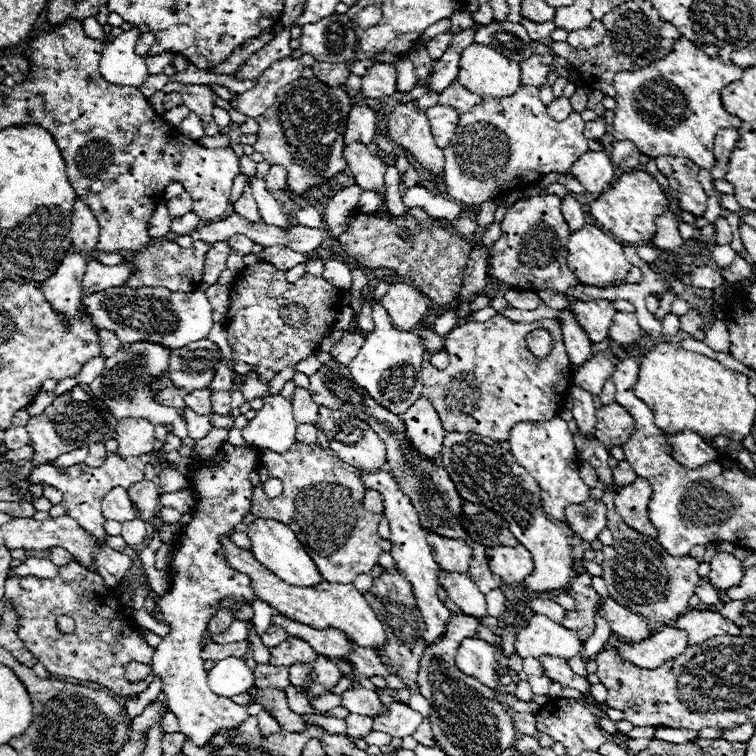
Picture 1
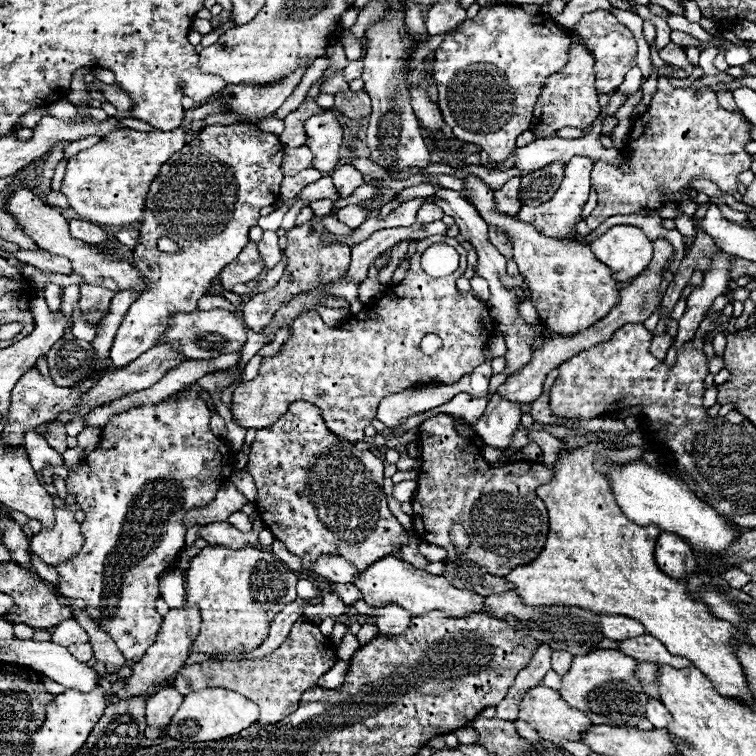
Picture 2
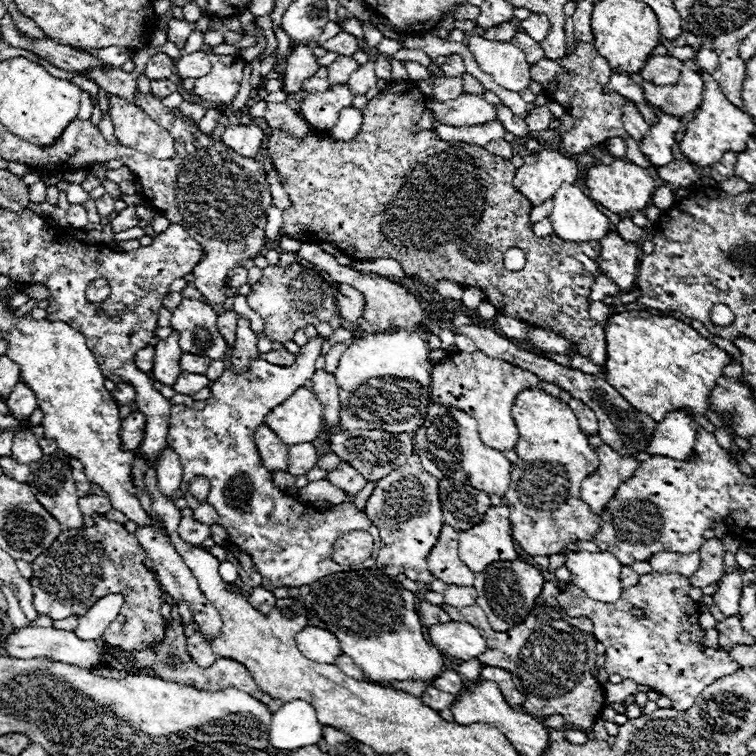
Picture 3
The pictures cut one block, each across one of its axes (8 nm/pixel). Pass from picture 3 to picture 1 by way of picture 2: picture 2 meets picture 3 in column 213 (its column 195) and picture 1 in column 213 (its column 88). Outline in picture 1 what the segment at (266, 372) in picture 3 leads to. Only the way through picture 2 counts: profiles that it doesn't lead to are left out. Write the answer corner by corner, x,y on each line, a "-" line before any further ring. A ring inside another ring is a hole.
224,442
220,446
220,450
216,454
212,454
210,458
198,460
192,464
190,486
198,494
198,504
194,508
194,516
190,518
188,526
184,528
182,536
178,538
178,542
174,546
174,556
168,566
168,592
158,600
158,608
164,616
164,622
170,626
170,632
158,644
158,648
152,656
152,664
148,668
156,678
162,680
162,692
166,694
168,710
176,714
176,718
180,722
180,730
190,740
194,740
194,744
206,744
206,740
210,740
210,736
214,736
214,732
236,728
248,716
246,706
238,706
230,698
218,696
210,690
208,676
204,670
204,660
200,658
200,652
202,652
202,634
208,628
208,620
220,610
220,604
218,604
220,600
224,600
228,596
234,602
252,602
254,600
254,590
250,588
250,578
232,570
226,564
226,556
222,552
220,538
230,536
236,530
236,526
242,522
242,518
250,512
252,484
248,478
250,478
250,472
256,468
256,464
258,464
256,450
252,450
250,446
248,448
232,446
228,442

